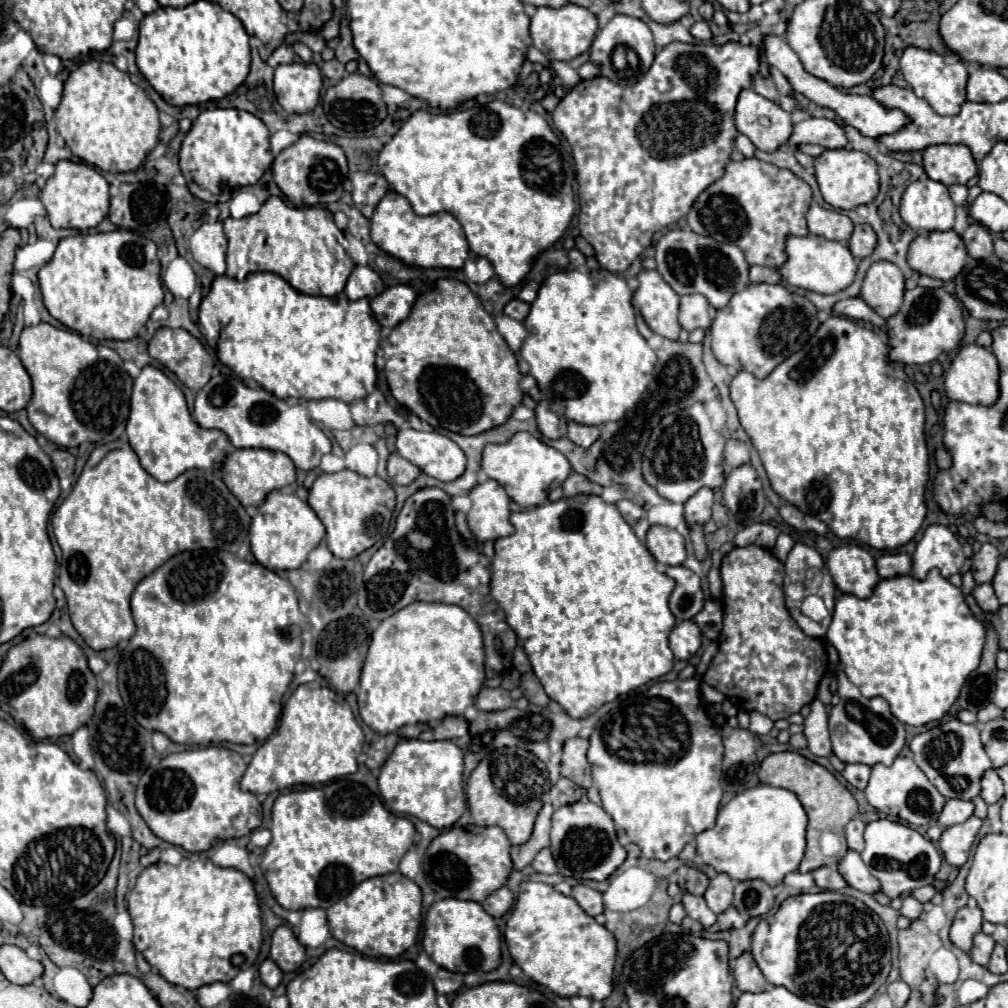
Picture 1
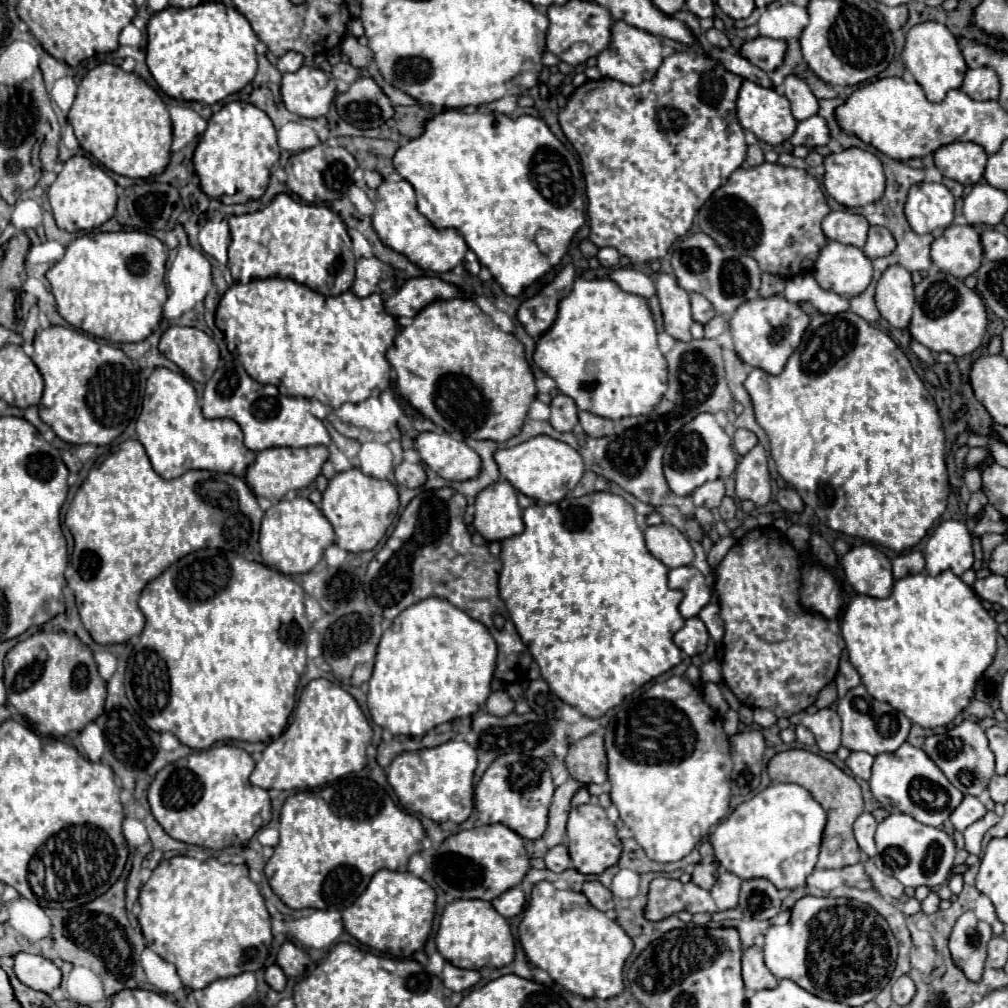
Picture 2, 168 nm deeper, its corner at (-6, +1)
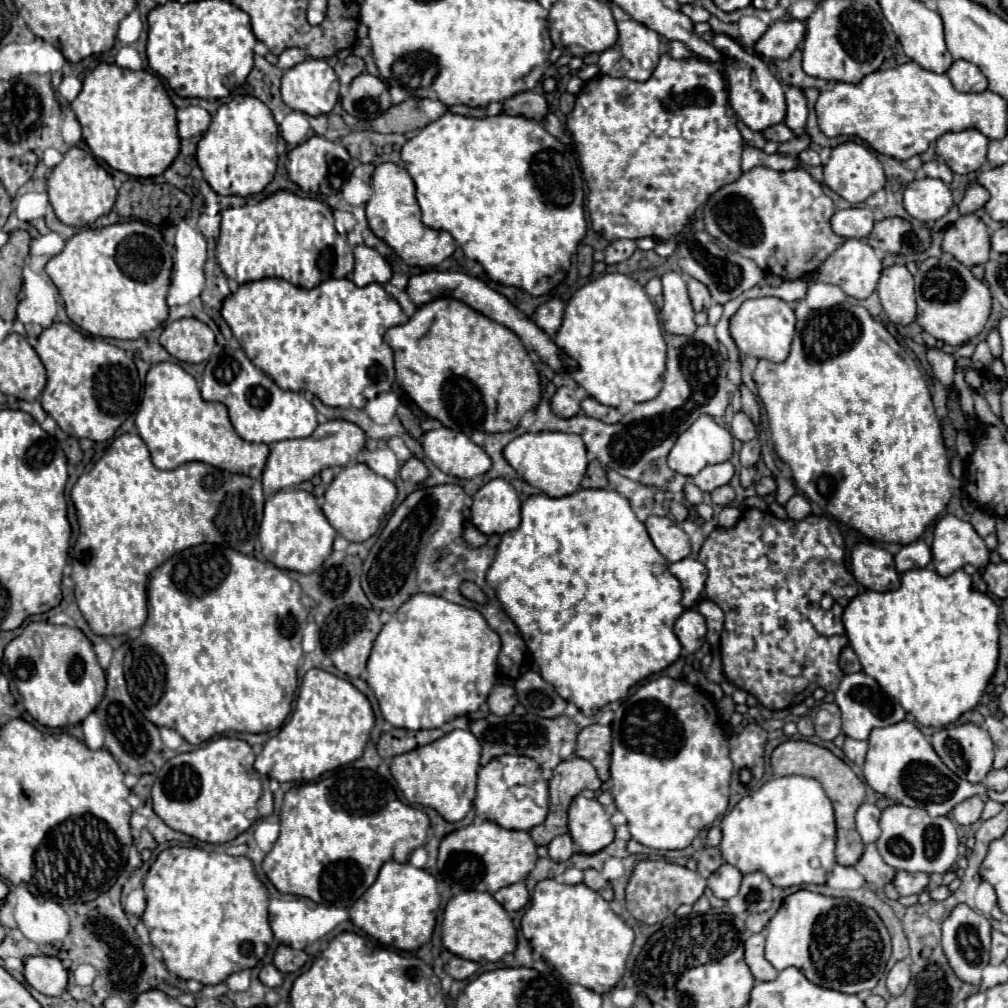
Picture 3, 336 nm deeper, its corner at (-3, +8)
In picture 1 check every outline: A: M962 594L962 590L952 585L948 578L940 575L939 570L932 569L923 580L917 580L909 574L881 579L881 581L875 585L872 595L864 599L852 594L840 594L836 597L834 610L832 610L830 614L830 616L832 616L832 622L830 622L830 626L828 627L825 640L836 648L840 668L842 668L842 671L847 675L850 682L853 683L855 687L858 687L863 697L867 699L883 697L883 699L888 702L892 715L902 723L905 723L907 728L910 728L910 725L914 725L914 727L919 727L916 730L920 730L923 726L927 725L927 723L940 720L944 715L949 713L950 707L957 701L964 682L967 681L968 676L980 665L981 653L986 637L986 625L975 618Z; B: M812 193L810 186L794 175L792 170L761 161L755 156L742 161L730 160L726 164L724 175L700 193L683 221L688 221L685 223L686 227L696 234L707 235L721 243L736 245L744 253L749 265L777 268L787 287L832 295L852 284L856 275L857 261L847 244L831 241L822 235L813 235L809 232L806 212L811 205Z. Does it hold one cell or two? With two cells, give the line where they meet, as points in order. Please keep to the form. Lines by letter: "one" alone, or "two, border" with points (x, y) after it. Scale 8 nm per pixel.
A: one
B: two, border (809, 233), (802, 235), (789, 234), (784, 239), (783, 252), (785, 259), (778, 268)

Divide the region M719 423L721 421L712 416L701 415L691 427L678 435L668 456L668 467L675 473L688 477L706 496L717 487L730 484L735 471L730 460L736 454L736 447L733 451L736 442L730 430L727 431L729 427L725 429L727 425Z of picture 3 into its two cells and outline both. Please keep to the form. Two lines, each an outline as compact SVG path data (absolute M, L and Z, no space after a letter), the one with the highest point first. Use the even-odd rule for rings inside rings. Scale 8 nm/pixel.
M701 415L692 423L691 427L688 427L685 432L680 433L669 453L668 467L675 471L675 473L690 479L695 477L707 465L730 462L732 456L736 454L736 447L733 451L733 444L736 445L736 442L730 430L727 431L729 427L725 429L727 425L723 423L719 425L719 423L721 421L712 416Z
M731 462L707 465L695 477L690 478L690 481L708 496L717 487L730 484L734 471L734 465Z

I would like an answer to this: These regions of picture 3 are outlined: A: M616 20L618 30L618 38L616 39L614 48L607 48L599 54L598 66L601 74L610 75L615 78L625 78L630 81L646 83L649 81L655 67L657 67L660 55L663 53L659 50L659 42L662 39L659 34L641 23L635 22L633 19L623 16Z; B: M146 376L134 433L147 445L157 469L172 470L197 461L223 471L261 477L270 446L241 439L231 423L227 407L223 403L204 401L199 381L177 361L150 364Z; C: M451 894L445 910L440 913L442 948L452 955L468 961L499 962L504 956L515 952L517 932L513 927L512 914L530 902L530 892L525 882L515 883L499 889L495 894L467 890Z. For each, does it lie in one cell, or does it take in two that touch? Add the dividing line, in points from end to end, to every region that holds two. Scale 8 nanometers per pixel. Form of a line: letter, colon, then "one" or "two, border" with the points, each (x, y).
A: one
B: one
C: two, border (493, 894), (492, 896), (511, 915)

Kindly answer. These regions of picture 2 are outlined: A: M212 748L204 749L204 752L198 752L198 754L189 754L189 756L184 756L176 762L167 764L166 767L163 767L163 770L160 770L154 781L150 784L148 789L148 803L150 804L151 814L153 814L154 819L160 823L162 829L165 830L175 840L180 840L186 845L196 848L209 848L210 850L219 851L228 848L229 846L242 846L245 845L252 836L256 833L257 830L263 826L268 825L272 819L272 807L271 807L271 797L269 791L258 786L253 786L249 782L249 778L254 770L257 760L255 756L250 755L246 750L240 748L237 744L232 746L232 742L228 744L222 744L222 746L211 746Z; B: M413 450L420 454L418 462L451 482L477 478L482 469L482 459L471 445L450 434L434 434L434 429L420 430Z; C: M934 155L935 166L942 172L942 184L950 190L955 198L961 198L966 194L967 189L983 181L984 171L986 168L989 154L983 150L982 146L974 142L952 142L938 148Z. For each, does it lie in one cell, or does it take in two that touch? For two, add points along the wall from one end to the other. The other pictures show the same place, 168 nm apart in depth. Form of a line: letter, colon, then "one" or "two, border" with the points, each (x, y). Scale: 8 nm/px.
A: one
B: one
C: two, border (944, 177), (947, 176), (955, 179), (966, 189)

